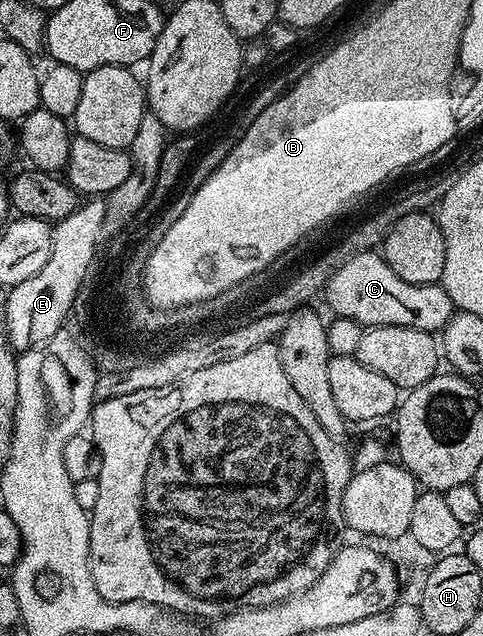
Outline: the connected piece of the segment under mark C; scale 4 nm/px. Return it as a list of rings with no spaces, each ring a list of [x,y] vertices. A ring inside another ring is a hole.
[[[376,250],[362,252],[361,255],[356,255],[352,260],[343,264],[342,268],[338,268],[324,286],[322,298],[328,301],[329,308],[333,310],[331,313],[335,317],[353,318],[359,326],[365,328],[370,326],[409,326],[429,332],[440,332],[443,331],[444,326],[454,313],[450,296],[444,291],[443,286],[439,284],[415,286],[402,280],[402,276],[398,276],[398,272],[394,272],[394,268],[390,268],[390,264],[386,264],[383,253]]]

